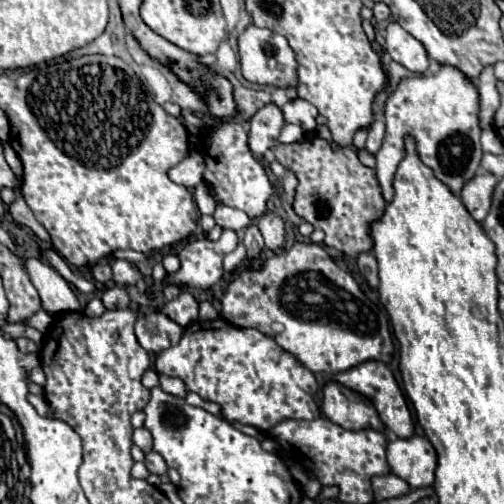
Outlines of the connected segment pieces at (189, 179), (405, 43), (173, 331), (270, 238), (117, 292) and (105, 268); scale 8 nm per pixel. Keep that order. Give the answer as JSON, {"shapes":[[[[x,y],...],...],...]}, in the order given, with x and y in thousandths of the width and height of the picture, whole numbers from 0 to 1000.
{"shapes":[[[[389,300],[373,304],[369,315],[361,315],[349,331],[337,335],[337,355],[365,371],[389,371],[405,359],[405,312]]],[[[774,46],[766,54],[766,101],[786,125],[802,129],[817,145],[837,149],[849,141],[849,109],[841,89],[806,65],[790,46]]],[[[298,621],[270,637],[270,669],[274,681],[294,700],[317,700],[357,677],[365,649],[341,637],[325,621]]],[[[528,423],[512,435],[512,454],[524,470],[524,482],[528,482],[528,494],[536,498],[548,498],[563,486],[563,442],[560,435],[548,427],[548,423]]],[[[226,569],[226,573],[206,577],[202,601],[210,605],[210,613],[250,613],[258,601],[258,589],[246,569]]],[[[190,526],[190,530],[183,534],[183,546],[187,546],[187,554],[190,554],[194,562],[210,562],[210,558],[222,554],[222,530],[218,530],[218,526]]]]}

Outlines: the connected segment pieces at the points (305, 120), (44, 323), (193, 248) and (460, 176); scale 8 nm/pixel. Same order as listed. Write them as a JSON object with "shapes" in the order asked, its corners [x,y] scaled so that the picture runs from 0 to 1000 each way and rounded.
{"shapes":[[[[595,192],[571,200],[571,204],[560,212],[560,224],[563,224],[567,244],[595,248],[603,260],[623,260],[623,256],[627,256],[631,216],[627,216],[619,204],[595,196]]],[[[79,617],[79,621],[71,621],[67,629],[60,629],[52,641],[63,645],[63,649],[71,649],[71,653],[95,653],[95,649],[103,645],[103,629],[99,629],[95,621]]],[[[444,454],[433,478],[389,474],[357,498],[357,538],[329,550],[333,562],[361,562],[373,569],[417,573],[440,554],[440,514],[472,486],[468,458]]],[[[877,129],[865,149],[810,153],[798,157],[786,181],[766,200],[766,268],[746,312],[746,355],[758,375],[766,403],[778,395],[778,355],[790,323],[806,308],[802,280],[817,272],[825,284],[825,304],[841,327],[849,327],[869,359],[889,367],[897,383],[913,383],[921,359],[933,359],[960,308],[952,292],[952,252],[948,252],[948,173],[929,161],[909,137]]]]}

